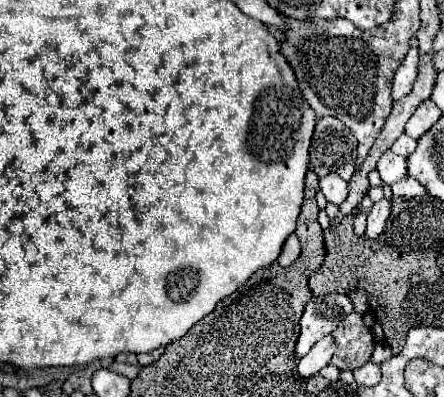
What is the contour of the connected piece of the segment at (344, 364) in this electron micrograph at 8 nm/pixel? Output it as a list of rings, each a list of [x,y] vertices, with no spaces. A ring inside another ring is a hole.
[[[356,312],[348,314],[332,336],[338,348],[330,364],[336,366],[338,370],[356,370],[370,360],[374,350],[374,338],[370,328],[364,326],[360,314]]]

